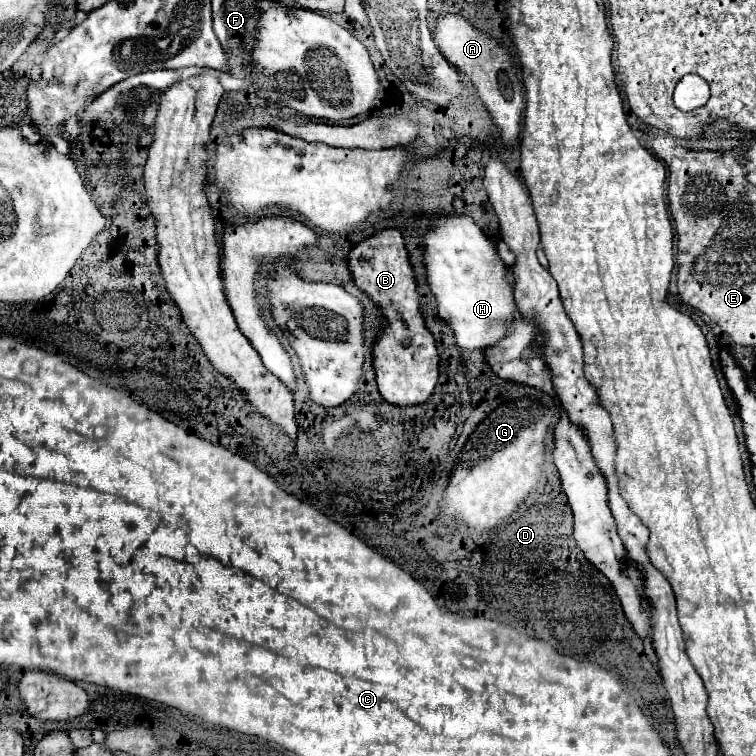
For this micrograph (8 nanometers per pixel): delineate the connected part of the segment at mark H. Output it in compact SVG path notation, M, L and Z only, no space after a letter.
M468 215L434 217L434 227L424 237L424 249L426 249L424 263L428 269L428 283L430 283L432 293L436 295L436 309L438 309L440 319L444 319L454 329L456 345L462 349L484 351L484 349L492 347L492 343L502 341L514 321L516 303L514 303L512 283L508 279L510 269L500 259L500 255L494 247L494 241L488 239Z

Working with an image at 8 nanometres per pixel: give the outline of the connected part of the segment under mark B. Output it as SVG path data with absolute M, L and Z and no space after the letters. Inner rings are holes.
M396 229L376 233L350 251L348 263L356 285L382 307L382 313L388 319L386 329L374 345L374 369L380 395L390 405L422 405L434 395L440 375L440 357L434 335L428 331L422 317L422 295L418 293L416 271L408 259L402 235Z

